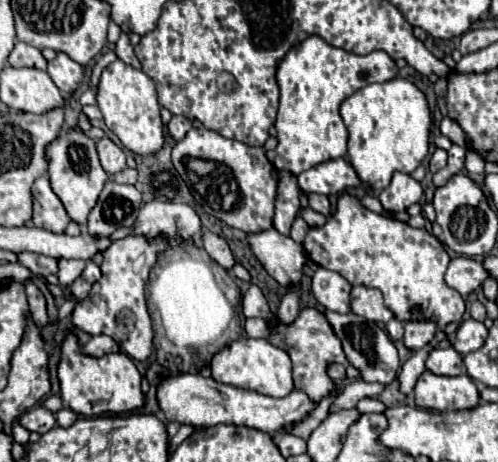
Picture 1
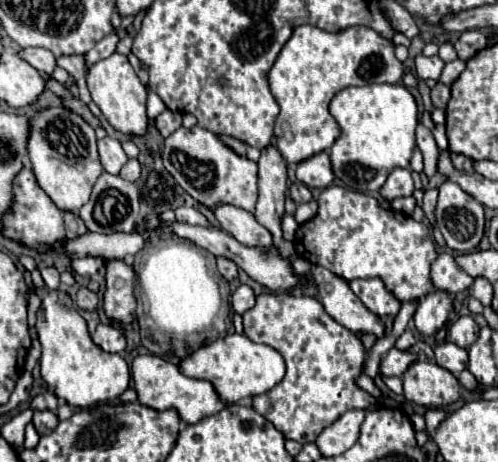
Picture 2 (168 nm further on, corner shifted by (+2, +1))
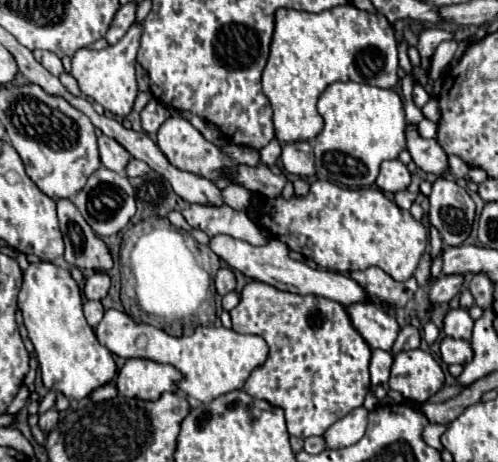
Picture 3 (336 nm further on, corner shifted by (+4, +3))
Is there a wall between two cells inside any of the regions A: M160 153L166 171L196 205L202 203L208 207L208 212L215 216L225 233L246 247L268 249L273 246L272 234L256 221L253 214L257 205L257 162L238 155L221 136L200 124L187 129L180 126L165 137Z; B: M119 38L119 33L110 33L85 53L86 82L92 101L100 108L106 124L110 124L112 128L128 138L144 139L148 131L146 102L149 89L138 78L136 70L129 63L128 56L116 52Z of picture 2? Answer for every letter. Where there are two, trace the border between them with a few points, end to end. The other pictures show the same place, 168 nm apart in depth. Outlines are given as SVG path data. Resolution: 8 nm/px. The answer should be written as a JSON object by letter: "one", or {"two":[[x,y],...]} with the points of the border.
{"A":{"two":[[210,211],[218,204],[231,203],[252,213]]},"B":{"two":[[115,52],[98,60],[87,72]]}}

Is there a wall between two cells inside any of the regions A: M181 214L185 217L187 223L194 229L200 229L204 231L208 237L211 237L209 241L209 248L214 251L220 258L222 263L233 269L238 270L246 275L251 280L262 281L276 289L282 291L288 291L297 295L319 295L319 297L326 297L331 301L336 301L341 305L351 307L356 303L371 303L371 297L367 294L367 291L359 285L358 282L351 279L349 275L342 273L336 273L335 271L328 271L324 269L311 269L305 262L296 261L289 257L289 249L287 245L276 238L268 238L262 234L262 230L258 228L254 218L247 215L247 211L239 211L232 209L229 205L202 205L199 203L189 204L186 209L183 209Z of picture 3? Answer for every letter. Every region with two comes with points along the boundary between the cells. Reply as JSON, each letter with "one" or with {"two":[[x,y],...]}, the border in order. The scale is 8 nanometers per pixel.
{"A":{"two":[[211,238],[216,234],[228,234],[254,245],[264,244],[268,238]]}}

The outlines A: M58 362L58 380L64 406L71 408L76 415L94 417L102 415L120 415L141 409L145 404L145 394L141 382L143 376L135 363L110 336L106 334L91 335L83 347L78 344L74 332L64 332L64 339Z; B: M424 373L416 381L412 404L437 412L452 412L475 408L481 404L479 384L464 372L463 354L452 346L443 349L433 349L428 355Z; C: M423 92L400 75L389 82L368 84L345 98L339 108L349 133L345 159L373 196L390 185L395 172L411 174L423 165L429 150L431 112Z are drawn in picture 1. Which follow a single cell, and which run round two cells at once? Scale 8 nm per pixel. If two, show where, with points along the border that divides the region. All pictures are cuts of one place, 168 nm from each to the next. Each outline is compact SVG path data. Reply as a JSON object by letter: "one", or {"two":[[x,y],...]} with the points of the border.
{"A":{"two":[[81,347],[80,349],[83,352],[96,356],[115,350],[120,351]]},"B":{"two":[[426,369],[441,375],[457,375],[463,372]]},"C":"one"}

